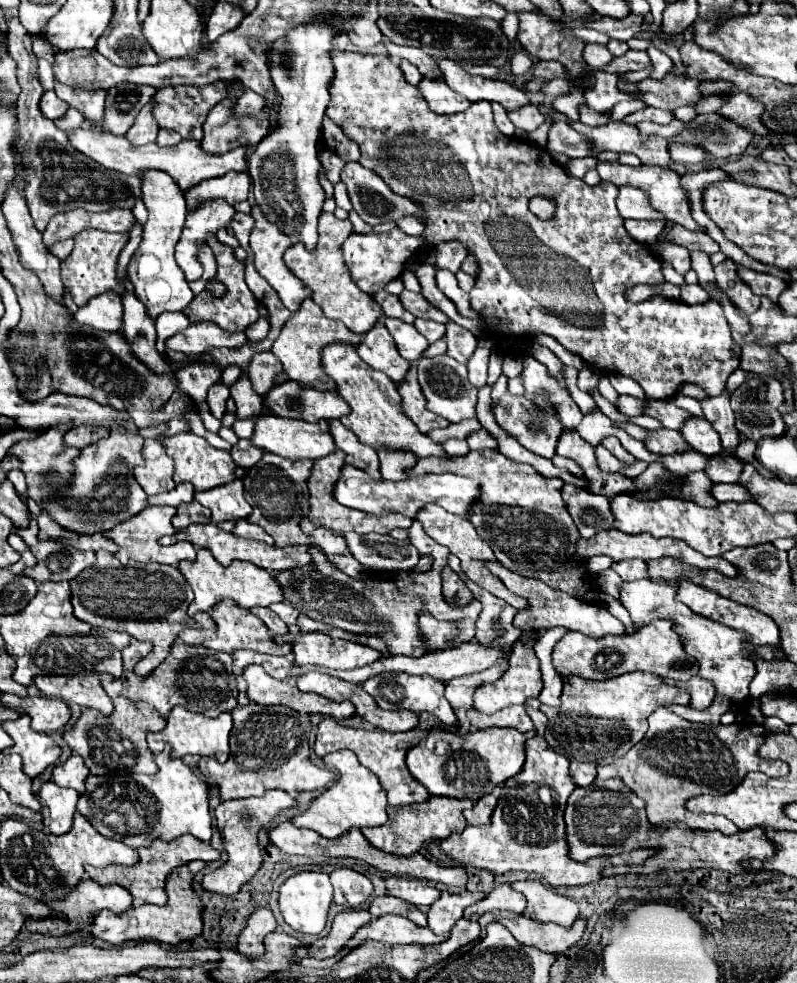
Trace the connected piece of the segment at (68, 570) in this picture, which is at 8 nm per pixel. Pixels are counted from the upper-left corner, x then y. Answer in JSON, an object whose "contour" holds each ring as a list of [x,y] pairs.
{"contour":[[[30,519],[27,528],[15,530],[37,558],[37,564],[33,568],[23,570],[23,574],[33,578],[35,582],[71,580],[81,570],[95,564],[95,552],[83,552],[61,542],[41,542],[37,538],[38,531],[35,519]]]}

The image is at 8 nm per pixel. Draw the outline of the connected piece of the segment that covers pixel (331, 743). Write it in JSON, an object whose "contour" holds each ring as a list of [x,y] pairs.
{"contour":[[[323,718],[319,722],[319,730],[317,730],[317,740],[315,740],[315,754],[321,758],[325,756],[325,752],[333,752],[333,750],[353,750],[359,758],[359,762],[369,768],[373,774],[377,774],[381,788],[387,792],[387,800],[391,806],[407,806],[407,804],[417,804],[417,802],[425,802],[429,798],[429,792],[417,782],[413,780],[413,776],[409,774],[407,766],[405,766],[405,754],[411,746],[415,746],[417,742],[421,742],[427,734],[429,726],[419,724],[417,728],[409,730],[409,732],[401,732],[401,734],[391,734],[391,732],[381,732],[381,730],[361,730],[361,728],[349,728],[339,724],[333,718]]]}

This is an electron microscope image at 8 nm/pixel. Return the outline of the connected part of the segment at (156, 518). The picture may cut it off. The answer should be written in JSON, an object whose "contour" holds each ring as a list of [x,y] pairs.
{"contour":[[[147,506],[141,510],[141,514],[135,514],[133,518],[119,522],[113,530],[107,530],[105,536],[111,538],[117,546],[119,552],[115,554],[117,560],[123,564],[127,560],[137,560],[137,562],[159,562],[159,564],[179,564],[181,560],[193,560],[195,558],[195,548],[189,542],[179,542],[173,546],[159,546],[157,540],[165,534],[175,534],[175,528],[171,526],[171,518],[175,514],[173,506]]]}

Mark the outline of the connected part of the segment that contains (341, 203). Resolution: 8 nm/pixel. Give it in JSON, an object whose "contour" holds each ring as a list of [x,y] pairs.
{"contour":[[[337,182],[335,184],[335,202],[337,202],[337,206],[339,208],[343,208],[343,210],[351,210],[351,202],[349,202],[349,196],[347,196],[347,188],[345,188],[345,184],[343,182]]]}

